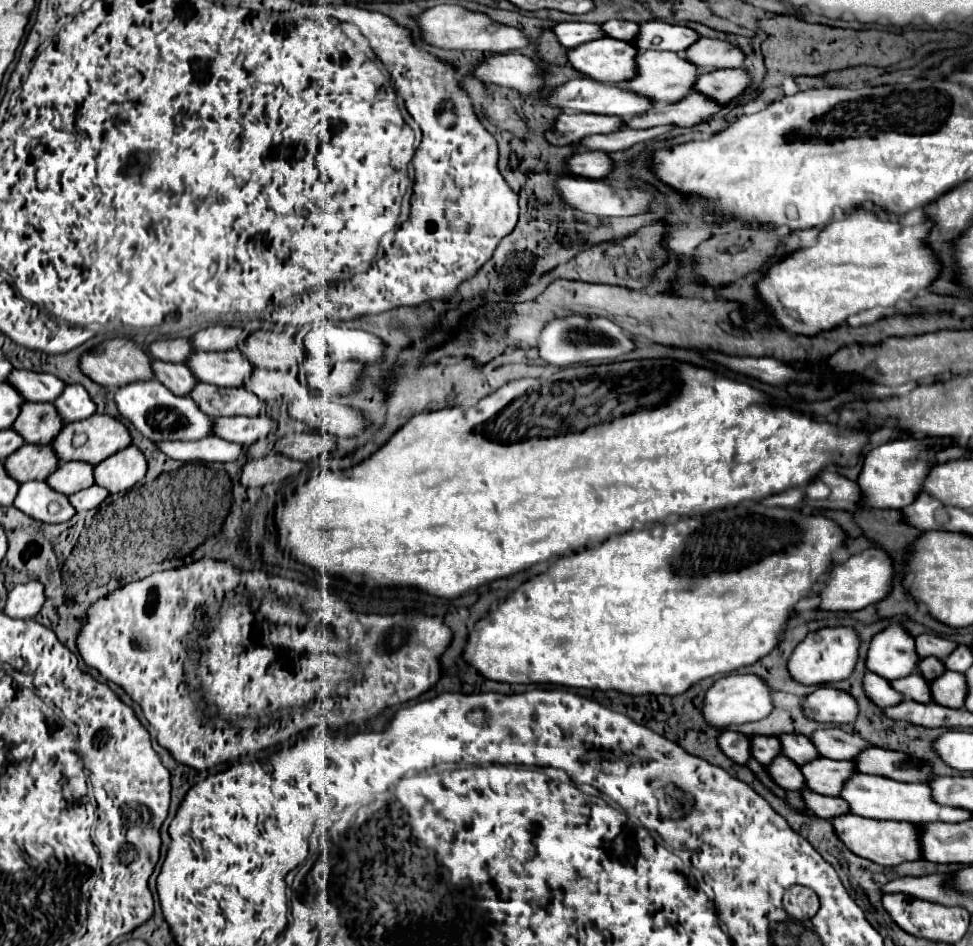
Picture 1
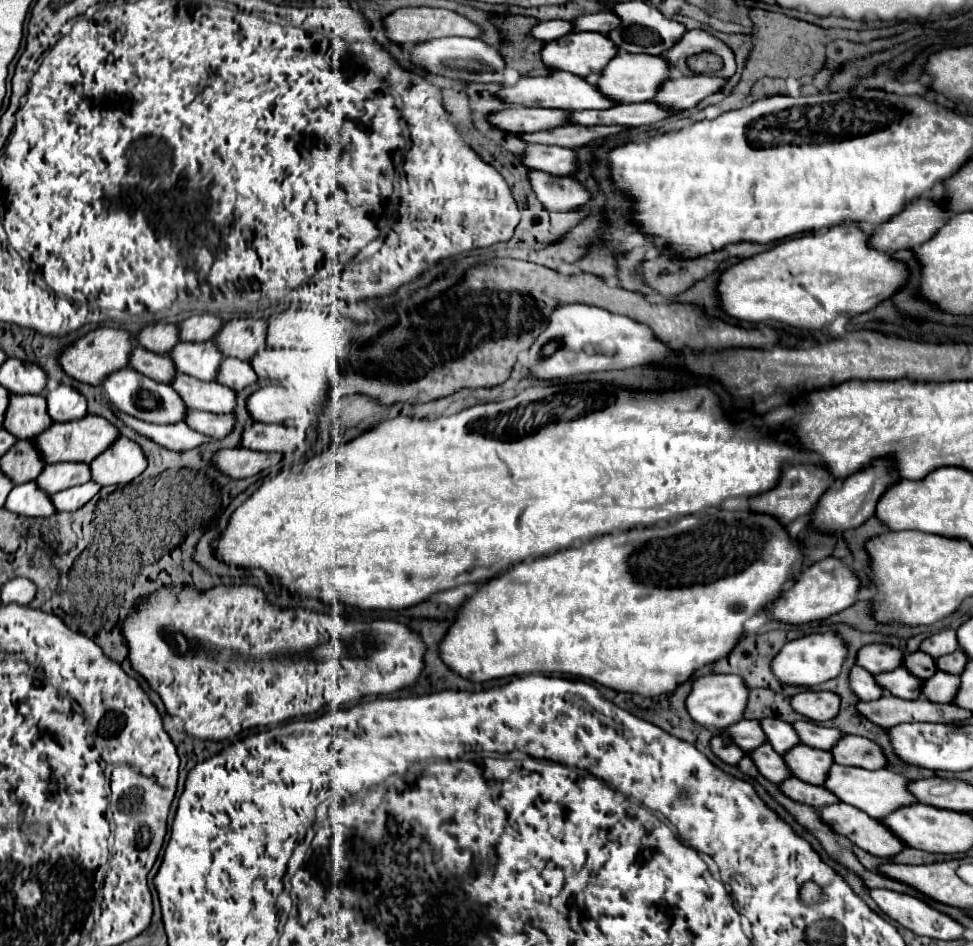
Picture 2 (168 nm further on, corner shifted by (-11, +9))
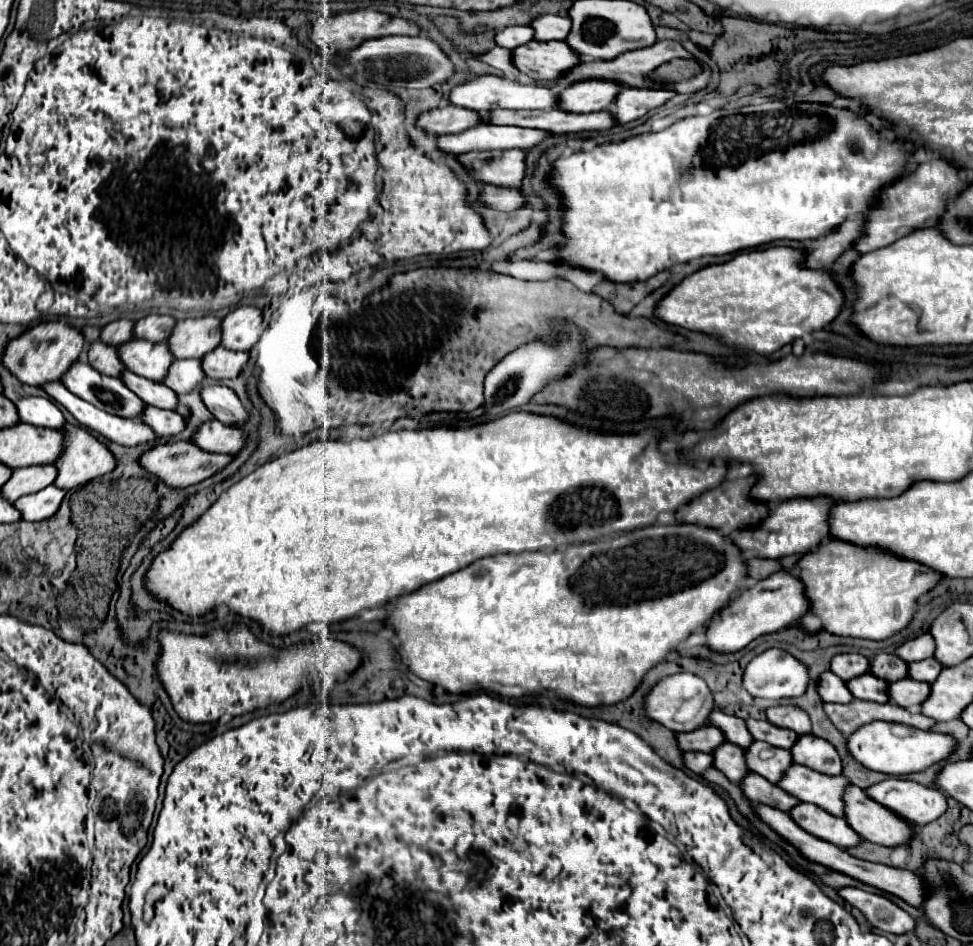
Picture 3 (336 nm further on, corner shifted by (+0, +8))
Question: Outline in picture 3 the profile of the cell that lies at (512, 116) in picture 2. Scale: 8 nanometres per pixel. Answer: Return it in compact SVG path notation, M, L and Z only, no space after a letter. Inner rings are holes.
M445 105L445 107L435 107L419 115L417 127L423 129L429 135L447 135L447 133L459 133L469 127L475 127L483 123L481 115L455 107L455 105Z

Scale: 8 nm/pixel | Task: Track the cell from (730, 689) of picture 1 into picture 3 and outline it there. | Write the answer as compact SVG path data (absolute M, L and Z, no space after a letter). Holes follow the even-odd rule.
M677 673L671 677L663 677L659 683L651 687L651 691L643 699L645 713L651 717L651 721L659 721L659 725L679 733L679 731L693 731L707 723L709 711L713 705L713 695L703 679L691 673Z

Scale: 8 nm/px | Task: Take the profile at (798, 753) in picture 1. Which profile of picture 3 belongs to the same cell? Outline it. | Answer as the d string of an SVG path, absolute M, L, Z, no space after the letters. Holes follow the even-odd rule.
M713 709L709 713L709 723L715 725L717 729L723 729L723 737L727 737L727 743L739 745L739 747L749 747L753 743L751 733L745 727L745 721L733 715L723 713L721 709Z

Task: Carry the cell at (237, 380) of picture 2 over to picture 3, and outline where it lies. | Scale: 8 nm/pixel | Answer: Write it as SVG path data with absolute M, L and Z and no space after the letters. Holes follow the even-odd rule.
M175 359L171 363L171 369L167 371L167 377L161 381L175 393L189 393L203 381L201 361L195 359Z

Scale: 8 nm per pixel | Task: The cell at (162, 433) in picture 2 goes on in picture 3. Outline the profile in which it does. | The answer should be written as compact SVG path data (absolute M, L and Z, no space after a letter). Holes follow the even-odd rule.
M51 381L47 385L41 385L41 389L53 401L63 405L79 421L79 425L103 435L105 439L109 439L113 443L129 447L131 443L141 445L141 443L147 443L147 441L155 439L155 433L147 425L143 425L141 421L123 419L123 417L105 413L105 411L93 407L91 403L87 403L87 401L75 397L73 393L69 393L63 385L59 385L59 381Z

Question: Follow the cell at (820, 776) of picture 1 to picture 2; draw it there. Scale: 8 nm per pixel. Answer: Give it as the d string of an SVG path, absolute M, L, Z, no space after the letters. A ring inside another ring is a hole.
M804 744L786 752L784 758L796 778L818 786L826 782L826 772L830 772L834 764L834 756L830 756L828 750L816 750Z

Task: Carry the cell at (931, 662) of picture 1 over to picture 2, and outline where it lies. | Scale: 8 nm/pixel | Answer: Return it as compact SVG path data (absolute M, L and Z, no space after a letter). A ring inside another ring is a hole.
M914 652L914 654L906 654L904 656L904 666L918 678L926 680L930 676L934 676L934 672L938 670L936 668L936 660L932 656L928 656L926 652Z

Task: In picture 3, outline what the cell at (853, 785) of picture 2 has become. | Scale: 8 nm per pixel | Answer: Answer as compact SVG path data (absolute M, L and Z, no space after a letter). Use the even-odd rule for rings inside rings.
M791 765L777 783L777 787L795 799L813 803L835 817L843 817L843 791L847 785L849 781L841 775L823 775L803 765Z

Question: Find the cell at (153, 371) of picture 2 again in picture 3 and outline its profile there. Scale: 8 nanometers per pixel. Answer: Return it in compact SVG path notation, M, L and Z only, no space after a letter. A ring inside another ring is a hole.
M101 341L91 343L91 347L87 351L87 359L93 369L97 369L99 373L109 375L109 377L119 377L125 371L123 363L117 357L117 351L111 349L111 345L105 345Z

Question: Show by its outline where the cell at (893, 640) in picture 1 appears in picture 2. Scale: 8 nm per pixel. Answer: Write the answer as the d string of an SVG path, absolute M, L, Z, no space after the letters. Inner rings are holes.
M868 644L860 648L856 664L866 668L868 672L880 674L880 672L890 672L898 666L902 666L904 652L896 646L890 644Z

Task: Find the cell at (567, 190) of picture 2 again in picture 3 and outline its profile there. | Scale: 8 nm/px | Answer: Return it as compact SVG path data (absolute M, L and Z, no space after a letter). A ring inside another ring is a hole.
M483 185L479 199L485 207L495 211L513 211L523 205L523 195L517 189L497 189L493 185Z

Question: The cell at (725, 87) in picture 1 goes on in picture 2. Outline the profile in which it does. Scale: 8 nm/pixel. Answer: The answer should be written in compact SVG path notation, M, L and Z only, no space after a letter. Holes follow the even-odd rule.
M674 76L660 88L656 102L660 106L670 106L674 110L694 108L706 96L720 92L726 80L714 80L714 76Z

